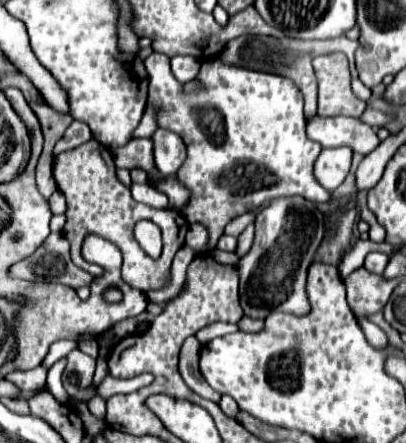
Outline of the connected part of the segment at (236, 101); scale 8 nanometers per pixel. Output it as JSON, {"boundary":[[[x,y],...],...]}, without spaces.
{"boundary":[[[153,52],[145,60],[145,68],[149,74],[149,104],[159,108],[159,126],[179,134],[187,146],[187,160],[177,170],[179,180],[191,190],[191,200],[183,208],[183,216],[189,222],[201,222],[207,226],[209,252],[215,250],[225,224],[251,208],[283,196],[303,196],[311,202],[327,202],[331,198],[331,192],[313,176],[313,164],[321,146],[305,134],[307,120],[303,116],[303,94],[295,82],[279,74],[227,66],[217,56],[201,64],[197,78],[203,82],[205,90],[185,96],[181,90],[183,86],[169,70],[169,56]]]}

